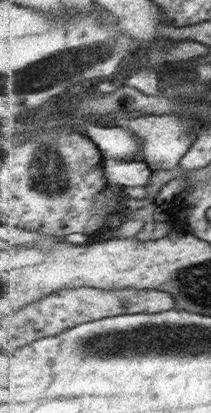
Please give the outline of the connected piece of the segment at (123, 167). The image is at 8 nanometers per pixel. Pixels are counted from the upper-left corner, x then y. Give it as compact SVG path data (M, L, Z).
M107 157L106 172L111 184L126 186L146 186L152 178L153 170L146 160L116 160Z

